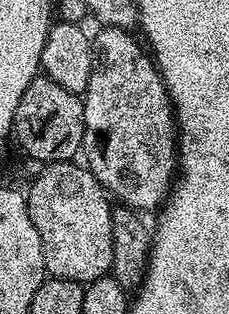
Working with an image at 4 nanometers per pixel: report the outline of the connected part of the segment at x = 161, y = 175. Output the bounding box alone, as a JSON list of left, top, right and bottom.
[81,27,176,214]

